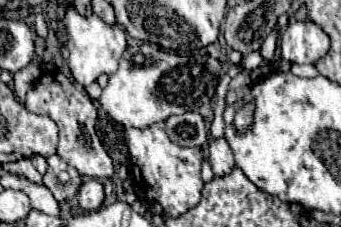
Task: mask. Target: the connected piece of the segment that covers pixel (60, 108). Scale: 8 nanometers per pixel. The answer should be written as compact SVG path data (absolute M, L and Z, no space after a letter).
M50 72L40 76L40 80L34 82L34 86L26 94L26 110L40 116L50 116L58 128L60 128L60 142L56 148L56 154L70 166L74 166L82 176L90 178L110 178L114 176L114 164L108 158L106 150L102 148L94 124L96 124L96 106L88 98L88 94L80 92L70 78L66 78L62 72Z

